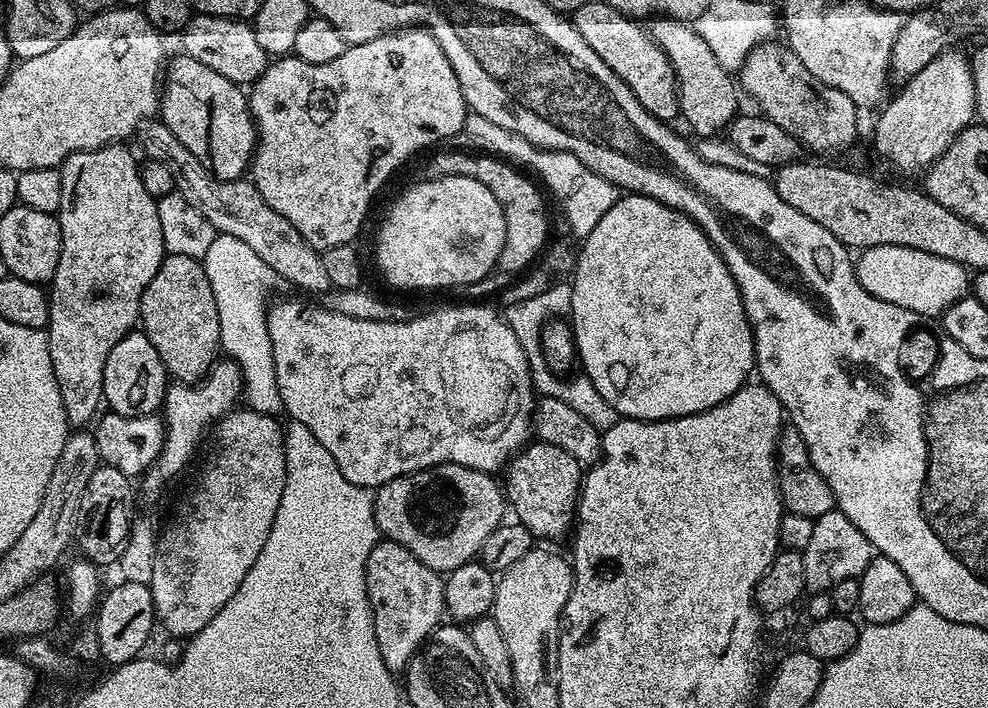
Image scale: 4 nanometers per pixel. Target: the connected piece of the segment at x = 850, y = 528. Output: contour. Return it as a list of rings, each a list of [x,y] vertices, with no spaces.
[[[839,510],[822,514],[814,520],[814,535],[803,550],[804,565],[806,566],[806,589],[809,593],[827,592],[838,582],[846,578],[859,578],[870,566],[874,549],[870,538],[846,518]]]

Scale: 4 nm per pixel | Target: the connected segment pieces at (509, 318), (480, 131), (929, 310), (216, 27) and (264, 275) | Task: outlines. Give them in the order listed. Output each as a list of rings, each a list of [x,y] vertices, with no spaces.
[[[565,282],[546,290],[546,294],[538,294],[538,298],[526,298],[526,302],[507,305],[503,309],[502,315],[504,321],[510,326],[510,330],[514,330],[518,342],[522,342],[522,350],[528,355],[528,366],[532,370],[533,389],[540,396],[558,398],[562,402],[566,402],[566,406],[571,406],[575,412],[582,414],[582,418],[586,418],[586,422],[590,422],[590,426],[594,426],[602,434],[606,430],[610,430],[610,426],[616,424],[618,417],[614,406],[610,406],[610,402],[606,402],[606,398],[602,398],[602,394],[598,394],[598,390],[594,390],[594,382],[590,382],[588,376],[576,374],[577,376],[571,377],[572,381],[568,381],[568,378],[561,373],[553,372],[550,365],[544,361],[544,351],[540,348],[540,335],[545,324],[553,318],[567,317],[571,311],[572,285]]]
[[[469,111],[468,117],[464,119],[463,135],[468,136],[469,142],[473,144],[469,145],[473,149],[499,156],[529,173],[537,172],[532,174],[538,177],[539,183],[547,189],[550,196],[552,191],[553,198],[560,203],[560,208],[564,211],[564,220],[568,223],[569,230],[577,238],[588,236],[590,230],[598,226],[602,214],[606,214],[606,210],[610,210],[610,206],[616,204],[618,199],[616,185],[594,174],[594,170],[590,170],[590,166],[583,164],[572,152],[539,148],[529,144],[526,138],[522,138],[522,134],[514,134],[506,130],[506,126],[498,126],[495,122],[490,122],[490,118],[482,118],[482,114],[473,111]]]
[[[874,246],[865,248],[855,257],[856,276],[860,279],[860,285],[864,287],[874,298],[882,298],[882,302],[894,302],[894,306],[906,306],[906,310],[914,310],[923,316],[933,318],[939,317],[950,305],[959,300],[963,300],[970,292],[970,272],[963,268],[958,262],[950,262],[950,258],[938,258],[938,254],[926,254],[926,250],[914,250],[910,246]]]
[[[193,15],[192,21],[179,33],[178,40],[183,55],[202,62],[202,66],[210,66],[210,70],[222,74],[222,78],[230,78],[230,82],[241,86],[251,86],[255,80],[268,69],[270,58],[266,50],[254,38],[251,23],[230,16]]]
[[[219,234],[214,236],[202,263],[206,278],[210,278],[210,290],[214,290],[214,302],[218,306],[220,347],[240,367],[243,403],[255,412],[279,413],[282,405],[268,333],[268,308],[264,304],[268,291],[278,284],[274,270],[266,266],[266,262],[262,262],[262,258],[258,258],[258,254],[254,254],[246,242]]]

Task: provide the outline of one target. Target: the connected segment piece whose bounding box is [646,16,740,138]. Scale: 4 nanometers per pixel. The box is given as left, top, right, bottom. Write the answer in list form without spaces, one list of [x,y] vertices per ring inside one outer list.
[[[668,16],[653,19],[646,31],[652,41],[670,58],[676,75],[676,93],[680,99],[680,116],[694,131],[697,137],[719,137],[728,125],[736,119],[740,100],[736,97],[738,84],[733,73],[727,72],[714,58],[710,46],[702,42],[691,23],[671,20]]]

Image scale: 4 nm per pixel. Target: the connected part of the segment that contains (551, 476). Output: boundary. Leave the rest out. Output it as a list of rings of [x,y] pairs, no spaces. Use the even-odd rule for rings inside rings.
[[[537,439],[535,442],[529,442],[508,461],[506,467],[502,472],[502,487],[504,489],[504,494],[507,500],[507,503],[510,505],[511,511],[512,508],[516,511],[515,519],[522,526],[526,526],[526,530],[532,532],[533,537],[542,539],[544,542],[552,542],[548,540],[560,540],[564,535],[567,537],[569,533],[573,531],[574,525],[576,523],[576,503],[580,501],[580,485],[582,483],[582,465],[576,461],[574,454],[566,454],[566,450],[561,450],[558,446],[550,446],[545,442],[545,440]]]

